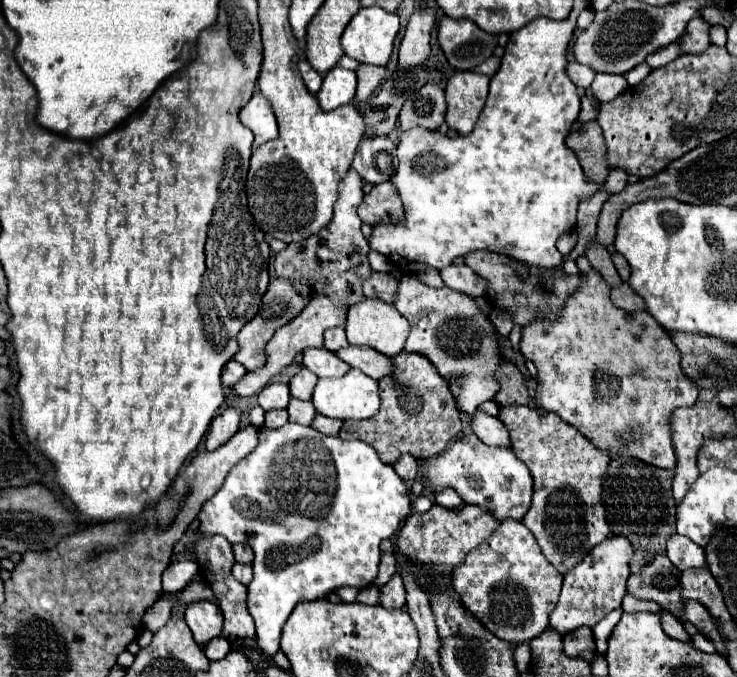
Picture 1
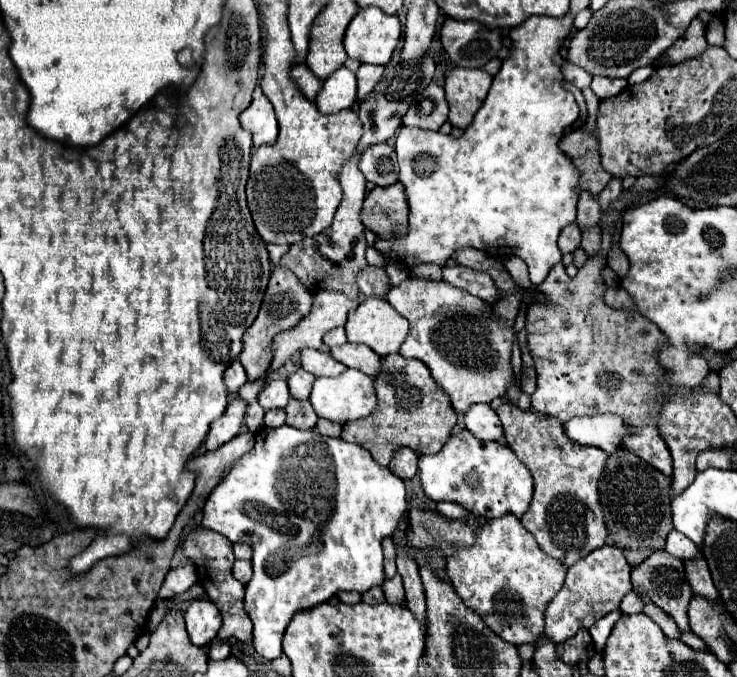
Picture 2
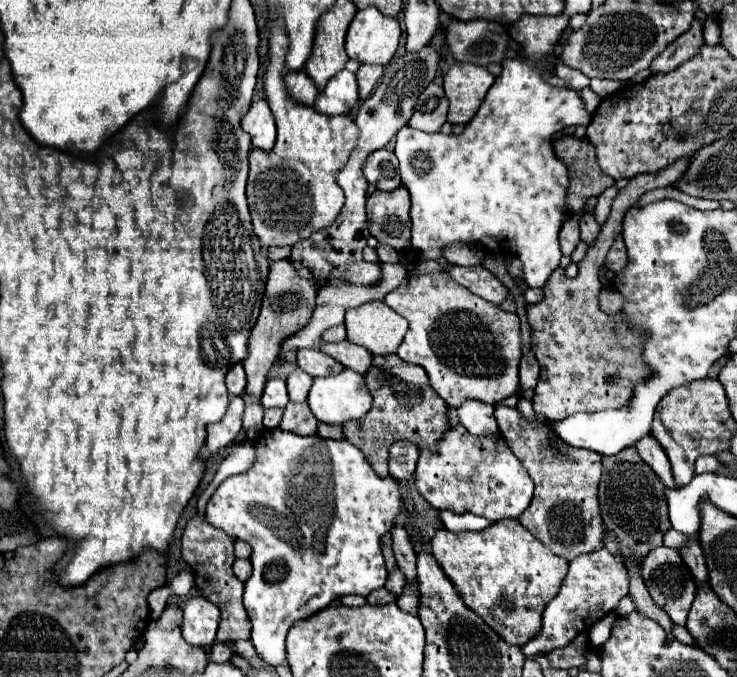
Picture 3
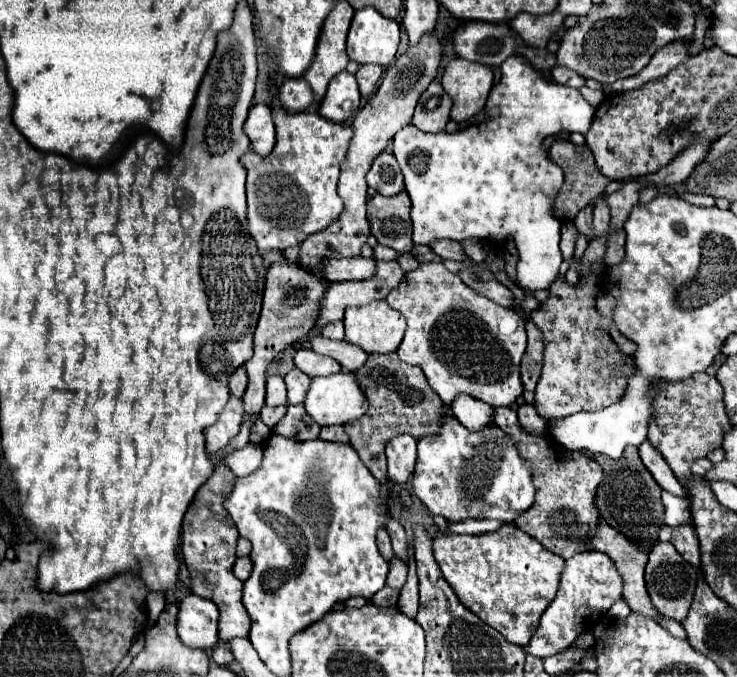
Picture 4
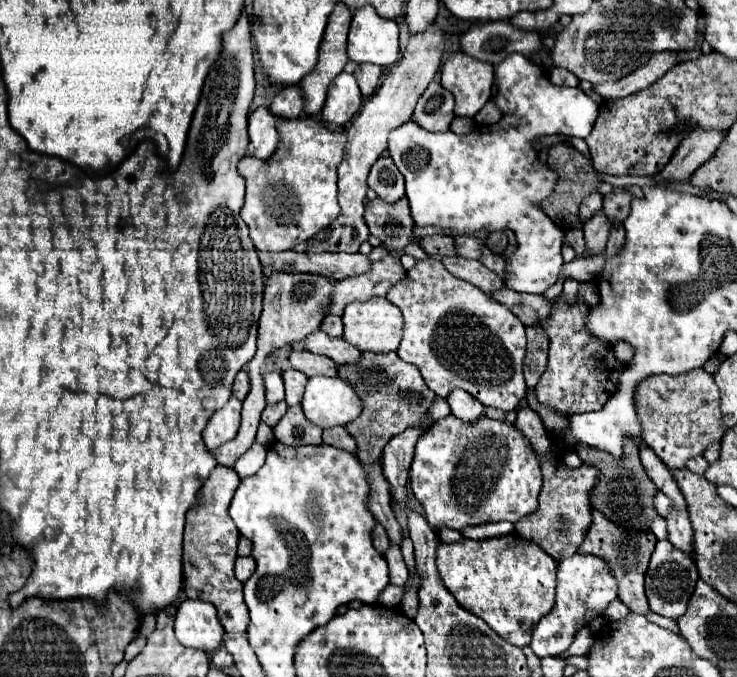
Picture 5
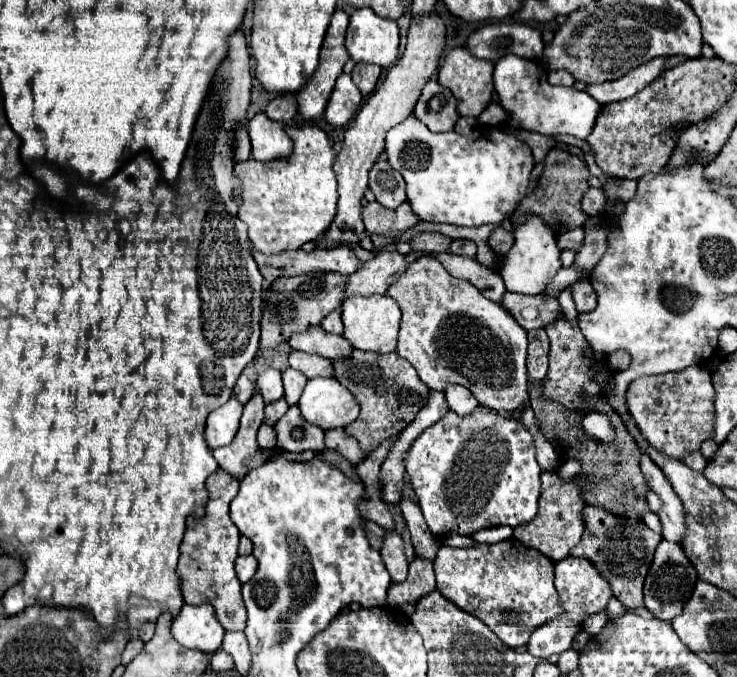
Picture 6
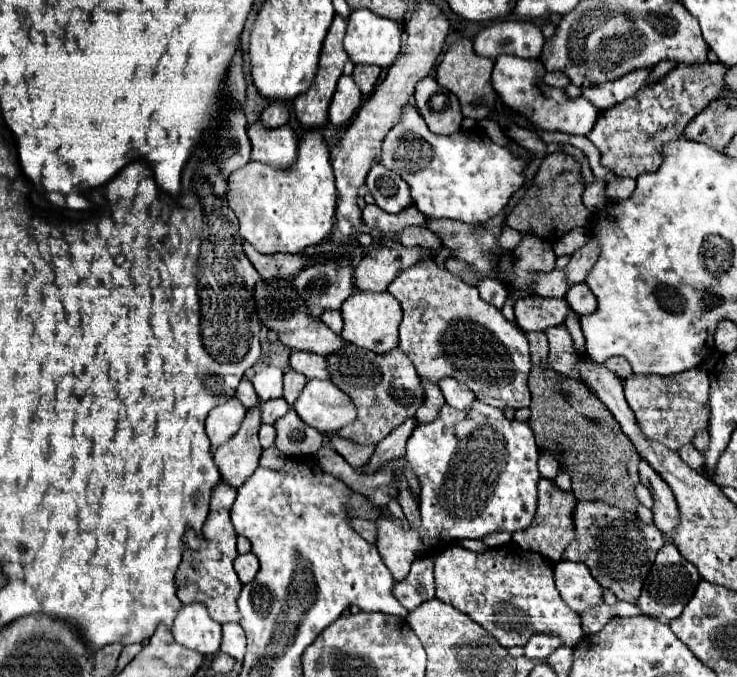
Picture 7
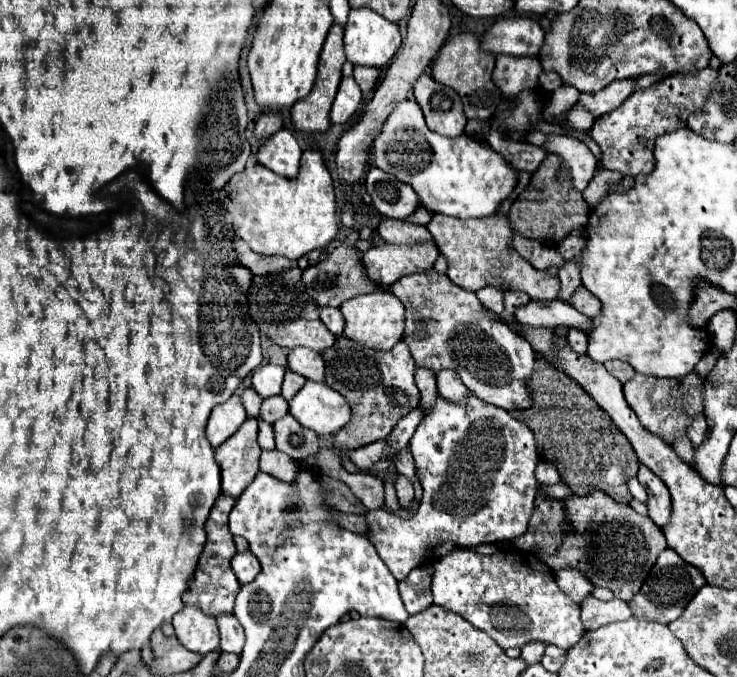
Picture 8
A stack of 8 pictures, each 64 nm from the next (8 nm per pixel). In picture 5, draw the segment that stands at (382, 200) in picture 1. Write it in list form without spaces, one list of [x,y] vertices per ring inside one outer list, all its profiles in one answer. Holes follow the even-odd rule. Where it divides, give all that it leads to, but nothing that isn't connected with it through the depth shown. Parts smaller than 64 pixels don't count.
[[[380,198],[368,202],[364,220],[370,228],[370,234],[380,238],[382,244],[388,248],[392,248],[392,238],[408,242],[414,230],[414,220],[410,216],[406,198],[398,200],[396,204],[386,204]]]

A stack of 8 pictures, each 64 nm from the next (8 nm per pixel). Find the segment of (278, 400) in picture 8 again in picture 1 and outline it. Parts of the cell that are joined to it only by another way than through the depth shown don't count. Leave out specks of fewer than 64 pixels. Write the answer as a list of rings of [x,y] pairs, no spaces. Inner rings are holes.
[[[272,410],[272,412],[266,412],[266,422],[264,426],[266,428],[280,428],[288,422],[288,412],[286,410]]]

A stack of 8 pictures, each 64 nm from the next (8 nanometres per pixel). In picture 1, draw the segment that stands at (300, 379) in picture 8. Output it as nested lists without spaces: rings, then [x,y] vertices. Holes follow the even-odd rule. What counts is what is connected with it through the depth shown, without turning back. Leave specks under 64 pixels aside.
[[[300,368],[300,372],[290,380],[290,394],[298,400],[310,400],[316,382],[318,382],[316,374],[312,374],[306,368]]]

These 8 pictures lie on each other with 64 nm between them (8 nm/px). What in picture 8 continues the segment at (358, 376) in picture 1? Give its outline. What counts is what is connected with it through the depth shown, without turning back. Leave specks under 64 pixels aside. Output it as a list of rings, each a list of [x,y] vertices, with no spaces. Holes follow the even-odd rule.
[[[308,380],[288,404],[288,412],[318,436],[334,434],[350,420],[350,406],[344,396],[330,386],[324,386],[324,382]]]

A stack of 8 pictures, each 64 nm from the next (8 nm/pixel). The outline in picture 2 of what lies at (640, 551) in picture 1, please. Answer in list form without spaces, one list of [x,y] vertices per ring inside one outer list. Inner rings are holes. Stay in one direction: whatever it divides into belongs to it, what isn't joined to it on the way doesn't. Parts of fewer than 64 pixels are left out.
[[[624,448],[616,450],[606,460],[600,480],[600,504],[612,542],[624,550],[624,556],[632,566],[664,548],[666,536],[674,528],[670,516],[670,480]]]

